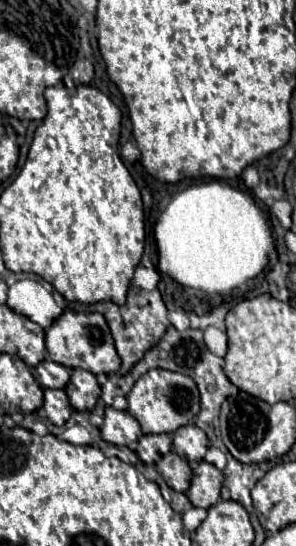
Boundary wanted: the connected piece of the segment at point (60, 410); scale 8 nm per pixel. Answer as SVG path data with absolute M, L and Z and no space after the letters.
M44 390L44 410L54 426L64 426L72 414L72 406L64 390Z

